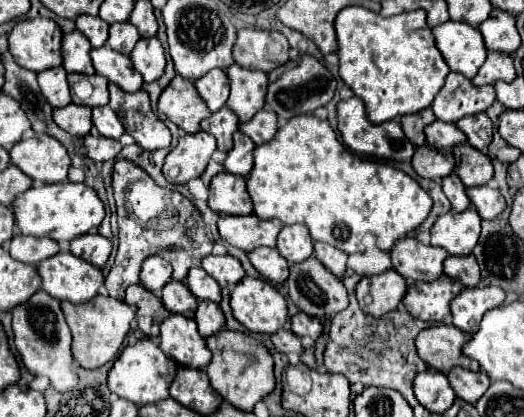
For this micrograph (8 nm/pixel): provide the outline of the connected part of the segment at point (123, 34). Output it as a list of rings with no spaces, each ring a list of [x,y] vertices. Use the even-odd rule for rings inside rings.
[[[115,23],[115,25],[111,25],[107,43],[115,51],[119,51],[123,55],[129,55],[137,41],[139,41],[139,31],[131,23]]]

